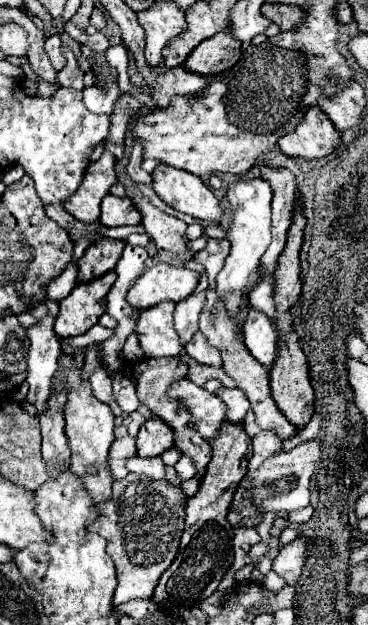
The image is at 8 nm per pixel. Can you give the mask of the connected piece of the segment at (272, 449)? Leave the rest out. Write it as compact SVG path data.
M260 432L252 438L252 458L248 462L248 472L254 472L266 458L278 454L282 448L282 440L274 432Z

